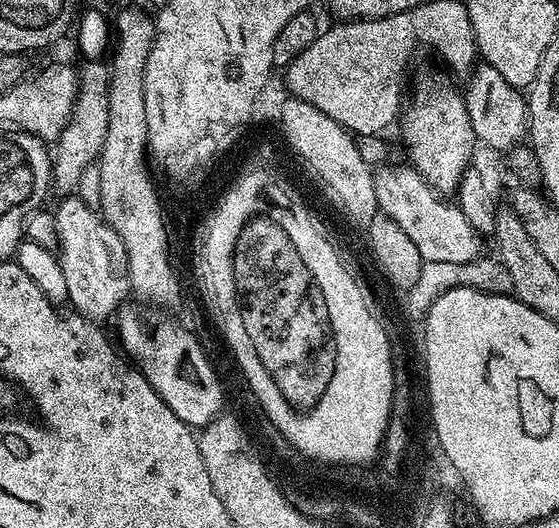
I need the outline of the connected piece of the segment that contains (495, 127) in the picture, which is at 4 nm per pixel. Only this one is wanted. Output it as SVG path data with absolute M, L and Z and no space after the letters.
M480 62L470 72L466 80L465 98L469 109L469 121L473 121L473 133L480 144L492 147L495 151L510 152L528 138L529 120L527 101L524 92L518 87L509 85L493 65Z

